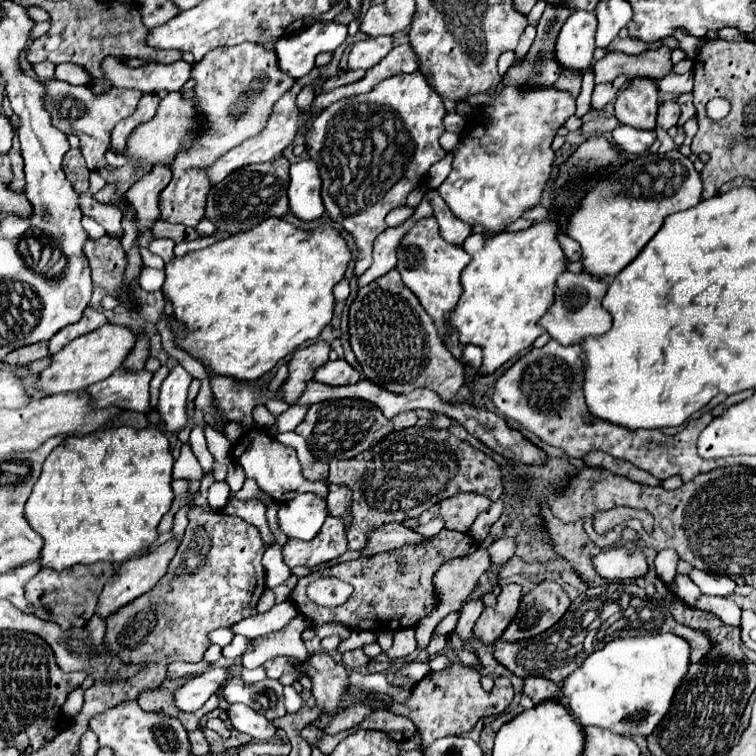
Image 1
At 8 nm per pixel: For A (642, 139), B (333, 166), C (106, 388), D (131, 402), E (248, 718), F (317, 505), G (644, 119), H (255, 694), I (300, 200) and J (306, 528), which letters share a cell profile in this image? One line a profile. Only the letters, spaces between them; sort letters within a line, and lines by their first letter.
A
B
C D
E
F J
G
H
I

